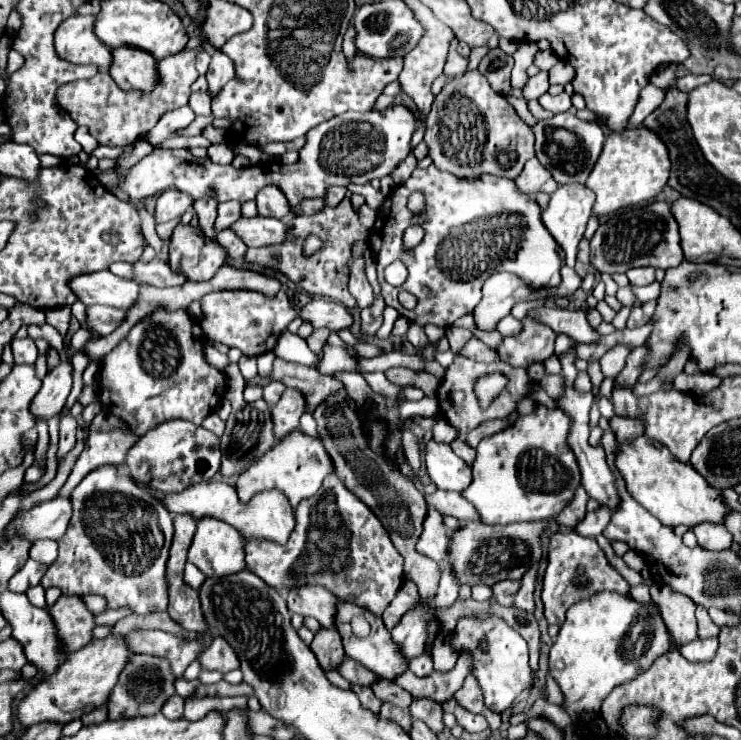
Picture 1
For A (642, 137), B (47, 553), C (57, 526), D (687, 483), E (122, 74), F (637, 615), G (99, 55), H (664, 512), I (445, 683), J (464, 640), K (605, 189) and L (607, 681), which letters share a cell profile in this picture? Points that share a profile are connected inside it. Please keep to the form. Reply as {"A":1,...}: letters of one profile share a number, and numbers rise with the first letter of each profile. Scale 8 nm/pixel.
{"A":1,"B":2,"C":3,"D":4,"E":5,"F":6,"G":7,"H":4,"I":8,"J":9,"K":1,"L":6}

